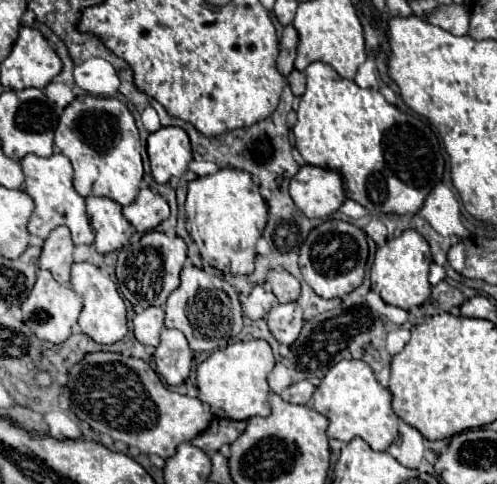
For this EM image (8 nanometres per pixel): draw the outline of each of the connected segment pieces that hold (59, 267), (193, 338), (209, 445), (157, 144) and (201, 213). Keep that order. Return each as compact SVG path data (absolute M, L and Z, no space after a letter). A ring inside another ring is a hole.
M55 227L51 235L43 243L43 251L39 257L39 269L51 271L53 279L61 285L69 283L69 267L73 263L73 241L67 227Z
M185 265L181 271L181 285L169 295L165 305L165 327L179 329L193 351L215 351L233 339L233 311L231 299L225 291L215 289L213 275Z
M213 417L209 427L197 435L191 443L195 447L199 447L201 451L205 451L207 455L215 453L221 449L221 445L231 445L243 431L245 431L247 423L245 421L231 421L231 419L219 419Z
M161 127L147 139L153 179L167 183L171 177L181 177L191 161L191 143L181 127Z
M219 169L215 175L197 177L189 183L185 211L187 231L191 231L201 257L211 267L227 275L253 273L253 261L257 257L255 243L267 223L267 203L249 173L239 169Z

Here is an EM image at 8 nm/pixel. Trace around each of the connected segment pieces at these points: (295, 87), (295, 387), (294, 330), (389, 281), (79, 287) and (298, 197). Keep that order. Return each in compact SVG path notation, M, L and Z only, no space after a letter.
M293 69L291 75L287 77L287 81L289 81L289 87L291 87L293 95L303 95L303 91L305 91L305 75L301 71Z
M299 381L299 383L293 383L287 389L283 389L279 395L281 395L281 399L295 403L295 405L311 405L313 391L315 391L315 385L311 385L309 381Z
M295 301L285 305L277 303L275 307L271 307L267 315L267 325L271 335L279 343L293 345L293 341L299 337L299 331L303 327L303 311Z
M413 229L403 231L399 237L387 241L375 251L375 261L371 267L371 289L389 305L409 311L415 305L423 305L431 295L431 285L427 281L431 265L429 243Z
M73 263L71 267L71 287L83 299L83 309L79 315L79 327L95 343L111 345L125 337L127 333L127 313L125 303L117 291L117 285L107 273L103 273L93 263Z
M303 165L291 177L289 193L295 205L309 219L325 219L335 213L345 201L341 175L337 171L315 165Z

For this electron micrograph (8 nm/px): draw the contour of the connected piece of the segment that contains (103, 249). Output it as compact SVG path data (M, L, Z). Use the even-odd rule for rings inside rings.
M87 197L85 203L95 231L95 249L105 255L127 245L133 229L121 215L121 205L107 197Z

